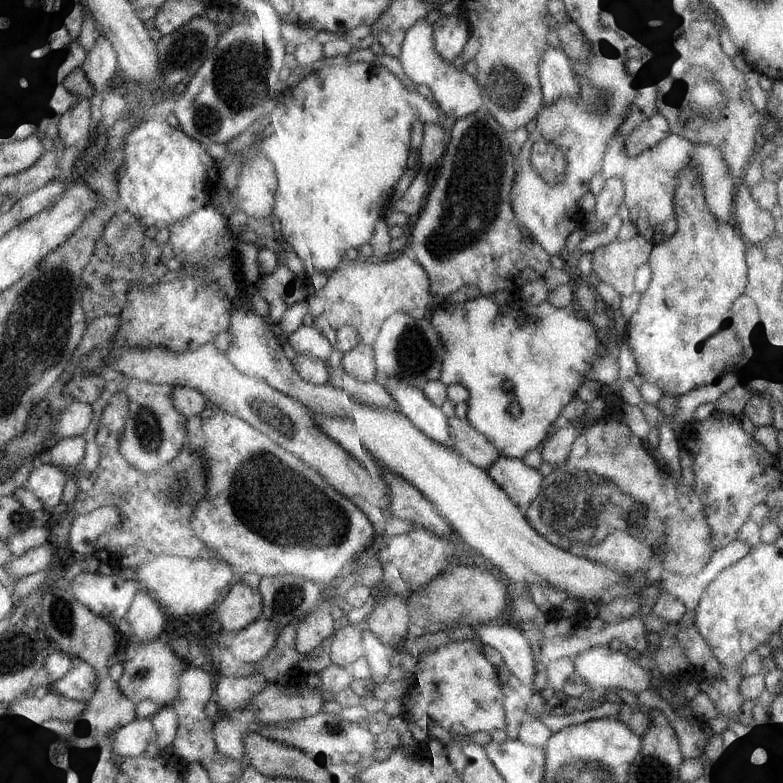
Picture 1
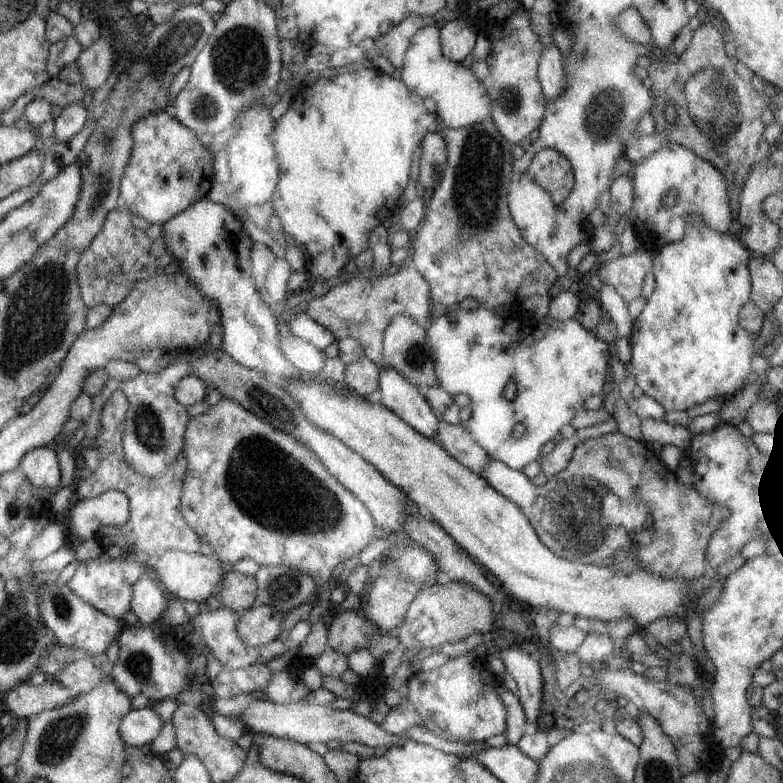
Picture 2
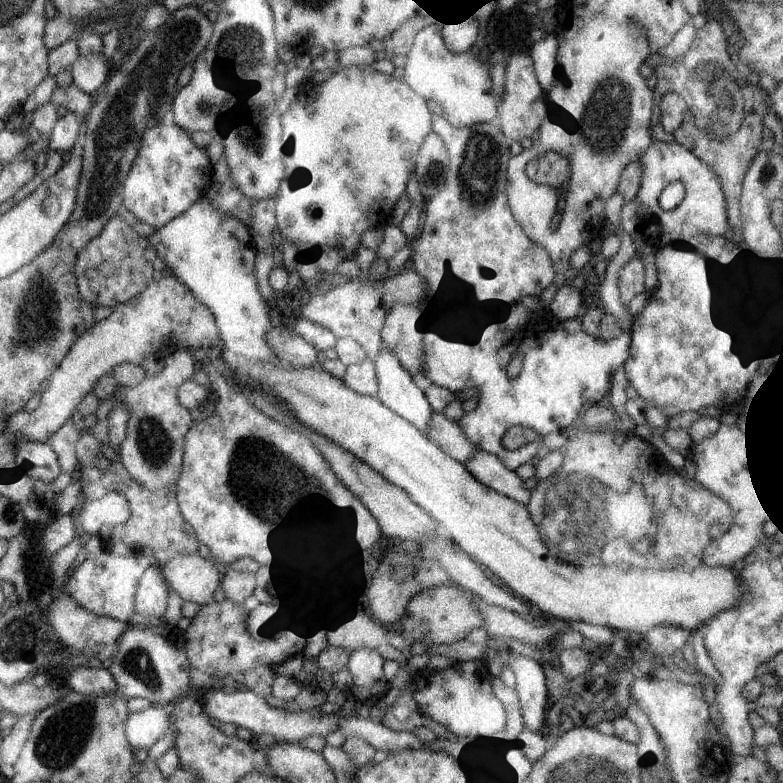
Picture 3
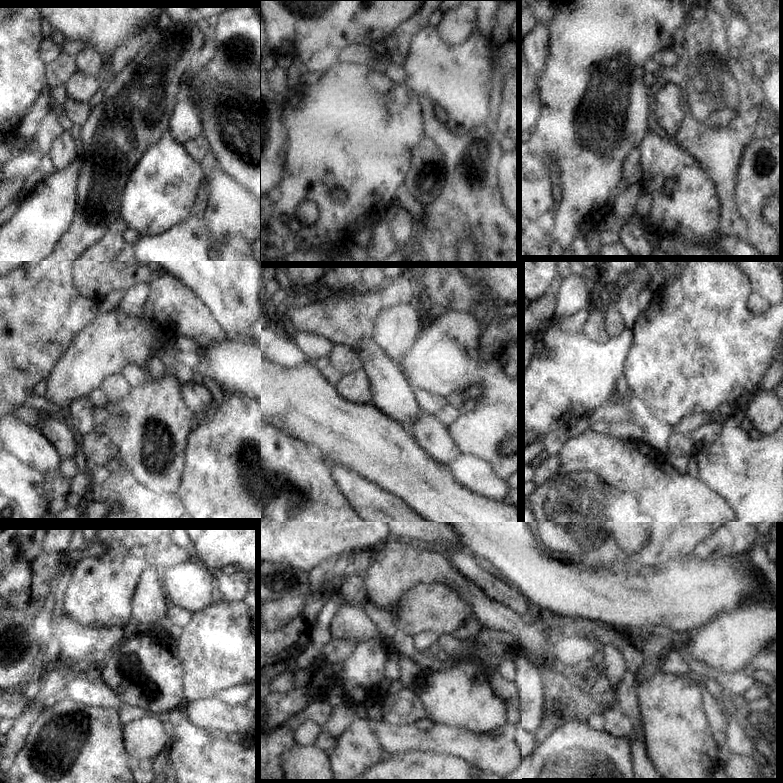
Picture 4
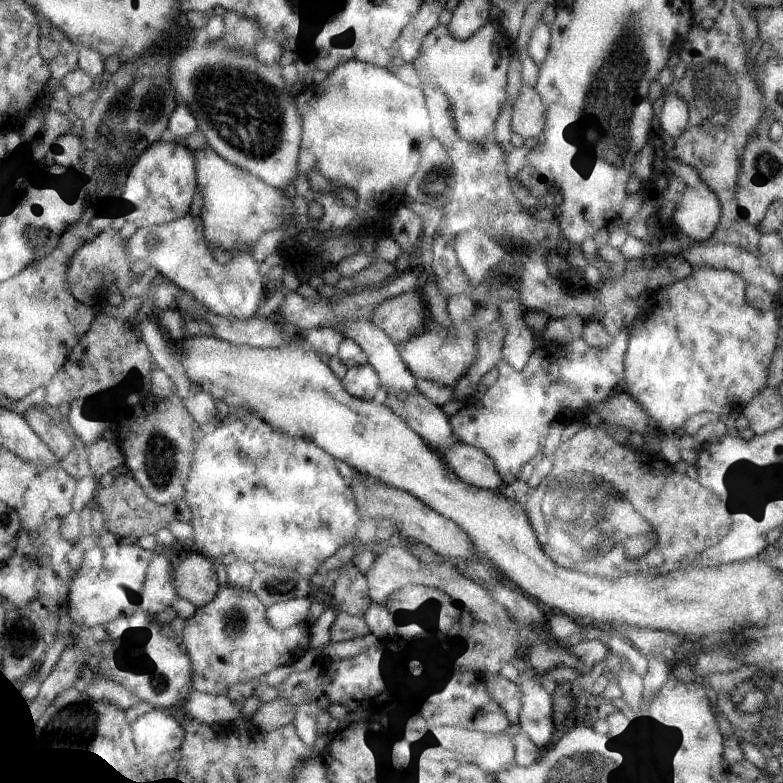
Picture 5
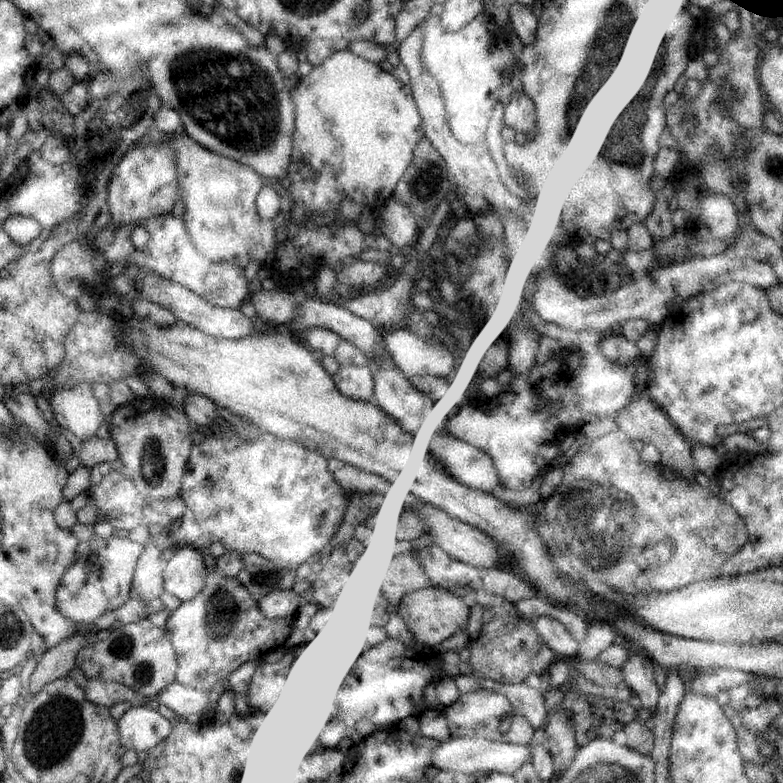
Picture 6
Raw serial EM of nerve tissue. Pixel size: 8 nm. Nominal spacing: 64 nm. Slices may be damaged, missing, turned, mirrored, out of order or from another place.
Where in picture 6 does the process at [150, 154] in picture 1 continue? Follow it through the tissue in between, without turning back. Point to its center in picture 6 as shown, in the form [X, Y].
[143, 183]

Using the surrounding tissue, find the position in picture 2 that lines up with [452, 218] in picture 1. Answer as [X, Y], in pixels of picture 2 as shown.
[454, 229]

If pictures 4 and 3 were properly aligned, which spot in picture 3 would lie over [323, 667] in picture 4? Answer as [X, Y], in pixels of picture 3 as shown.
[323, 672]

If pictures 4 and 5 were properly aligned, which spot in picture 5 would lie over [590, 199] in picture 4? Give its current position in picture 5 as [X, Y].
[594, 205]

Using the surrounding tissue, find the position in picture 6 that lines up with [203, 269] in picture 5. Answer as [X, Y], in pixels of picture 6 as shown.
[192, 263]

